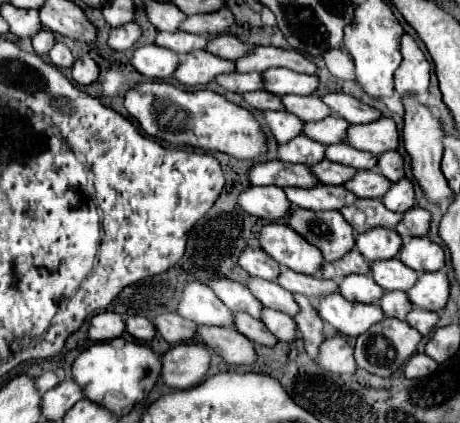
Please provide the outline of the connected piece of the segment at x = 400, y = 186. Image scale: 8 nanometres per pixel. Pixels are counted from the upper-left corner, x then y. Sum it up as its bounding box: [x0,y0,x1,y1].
[382,178,416,212]

